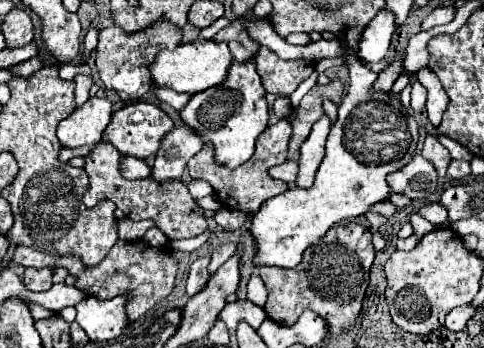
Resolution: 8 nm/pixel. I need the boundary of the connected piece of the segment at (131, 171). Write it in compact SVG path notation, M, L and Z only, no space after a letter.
M122 157L122 163L120 163L120 173L126 177L126 179L146 179L150 177L150 167L144 159L138 159L138 157Z

